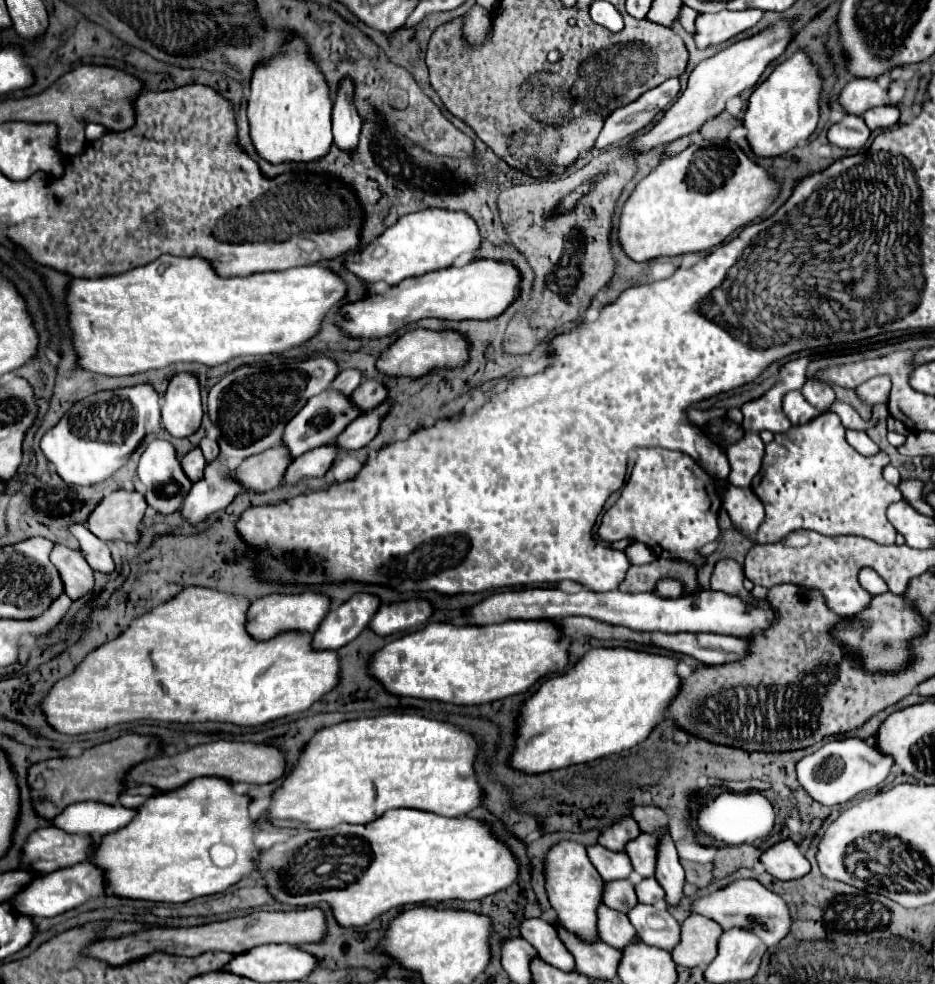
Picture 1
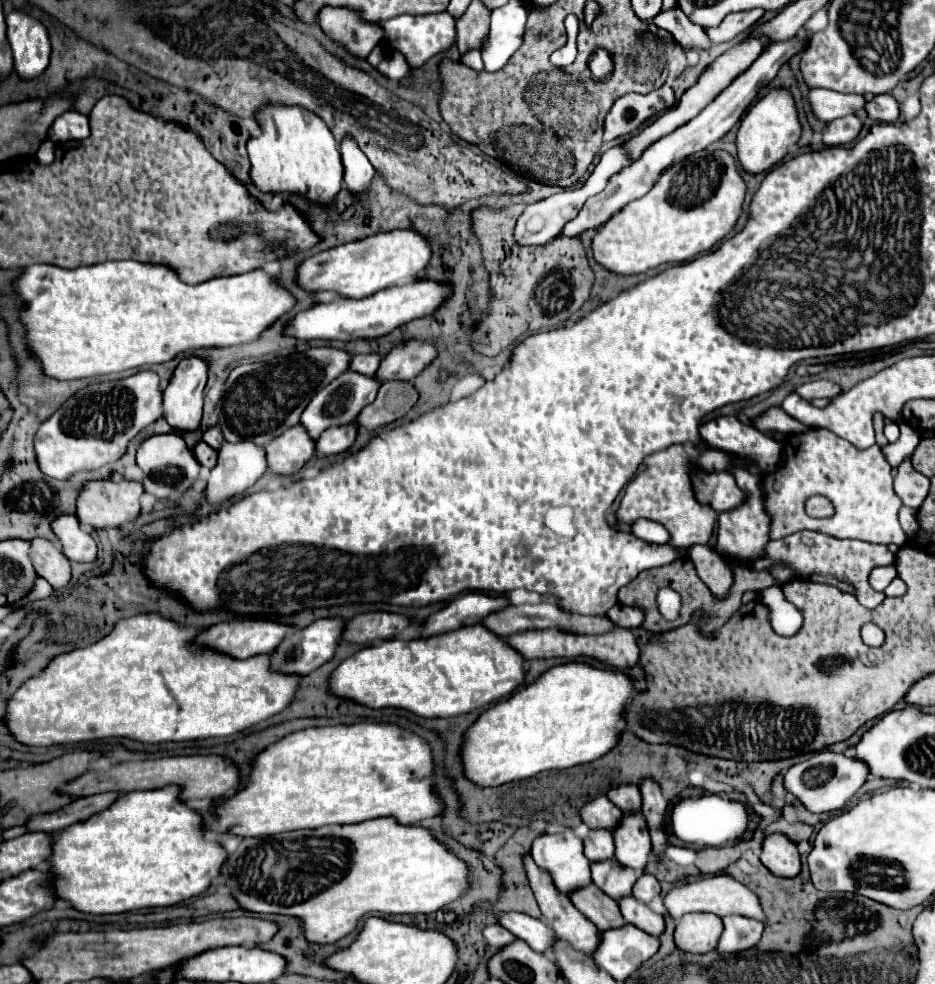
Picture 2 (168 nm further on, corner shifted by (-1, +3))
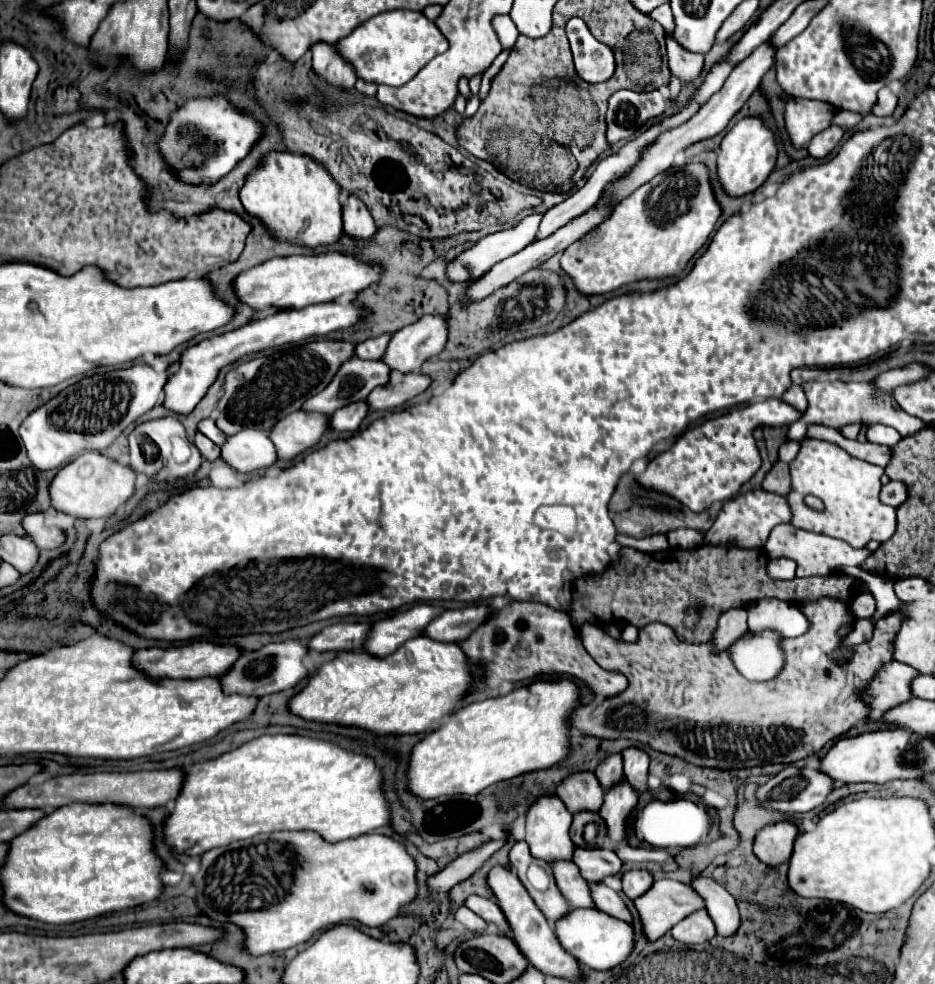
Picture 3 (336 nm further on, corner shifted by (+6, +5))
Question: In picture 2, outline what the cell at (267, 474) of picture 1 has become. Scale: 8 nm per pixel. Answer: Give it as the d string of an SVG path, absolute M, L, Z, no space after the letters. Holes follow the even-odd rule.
M298 423L290 427L286 433L282 433L280 437L276 437L266 447L266 451L268 451L268 465L272 473L292 475L316 453L316 441Z

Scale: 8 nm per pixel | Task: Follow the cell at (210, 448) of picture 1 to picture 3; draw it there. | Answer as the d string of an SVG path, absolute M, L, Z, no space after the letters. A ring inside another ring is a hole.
M203 419L201 423L199 423L199 431L205 435L205 437L209 437L213 443L217 443L217 445L223 445L225 443L225 433L221 433L219 429L217 429L217 425L215 425L215 421L213 419Z

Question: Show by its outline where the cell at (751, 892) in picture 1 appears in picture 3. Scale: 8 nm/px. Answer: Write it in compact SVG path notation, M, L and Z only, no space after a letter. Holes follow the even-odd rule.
M673 879L655 881L653 887L635 899L637 913L643 921L643 931L649 939L665 935L673 923L679 923L697 909L705 909L705 899L691 885Z

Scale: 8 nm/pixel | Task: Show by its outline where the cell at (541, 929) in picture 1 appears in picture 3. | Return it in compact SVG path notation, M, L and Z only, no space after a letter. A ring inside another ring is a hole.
M471 895L471 897L465 901L465 905L467 905L473 913L477 913L481 919L485 919L487 923L499 925L505 933L511 931L505 915L503 915L503 911L501 911L501 907L499 907L493 899L485 899L485 897L479 897L479 895Z

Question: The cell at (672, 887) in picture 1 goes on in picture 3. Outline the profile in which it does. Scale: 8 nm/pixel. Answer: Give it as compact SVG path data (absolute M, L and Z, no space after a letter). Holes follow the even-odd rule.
M625 749L623 751L623 767L625 767L625 779L631 783L631 787L641 795L649 791L647 787L647 775L649 775L649 757L641 749Z

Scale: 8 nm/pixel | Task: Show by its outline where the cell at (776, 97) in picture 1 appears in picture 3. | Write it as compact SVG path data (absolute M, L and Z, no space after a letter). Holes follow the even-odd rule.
M751 115L737 121L723 137L719 147L719 157L717 157L717 171L725 191L733 197L739 197L739 195L755 191L773 171L775 161L777 161L775 133L765 125L761 117Z

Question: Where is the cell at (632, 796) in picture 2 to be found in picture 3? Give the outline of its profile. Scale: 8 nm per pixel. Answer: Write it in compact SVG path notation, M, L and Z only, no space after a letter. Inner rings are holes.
M619 753L609 755L597 769L595 769L595 777L599 779L601 787L605 791L609 791L609 787L617 785L625 775L623 775L623 759Z

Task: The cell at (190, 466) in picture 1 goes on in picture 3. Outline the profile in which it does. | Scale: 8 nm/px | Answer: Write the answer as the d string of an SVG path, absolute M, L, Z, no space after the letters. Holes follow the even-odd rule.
M195 433L195 447L199 449L199 453L201 453L201 457L203 459L207 459L207 461L215 461L215 459L219 459L219 447L213 443L213 441L209 441L203 433Z

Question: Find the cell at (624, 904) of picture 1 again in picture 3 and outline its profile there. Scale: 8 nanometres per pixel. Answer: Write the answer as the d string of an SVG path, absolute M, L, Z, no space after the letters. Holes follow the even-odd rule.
M575 849L573 863L579 867L587 883L601 883L603 879L621 871L621 859L609 849Z

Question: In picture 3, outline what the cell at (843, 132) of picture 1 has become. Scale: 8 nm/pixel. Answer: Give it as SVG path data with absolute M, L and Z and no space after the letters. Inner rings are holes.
M839 125L827 127L825 131L821 131L821 135L815 135L809 141L809 147L807 147L809 155L815 157L815 159L821 159L821 157L829 155L839 145L839 141L843 139L843 133L845 133L845 129L839 127Z

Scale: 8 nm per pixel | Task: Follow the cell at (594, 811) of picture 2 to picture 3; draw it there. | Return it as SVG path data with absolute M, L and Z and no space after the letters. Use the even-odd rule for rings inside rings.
M589 771L575 773L567 777L559 787L557 787L559 799L565 803L569 813L581 813L581 811L593 811L597 813L603 803L605 791L599 787L597 777Z

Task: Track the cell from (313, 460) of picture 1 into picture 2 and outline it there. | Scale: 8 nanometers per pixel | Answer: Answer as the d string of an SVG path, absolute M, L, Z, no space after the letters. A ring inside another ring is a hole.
M356 423L328 427L316 441L316 453L322 455L322 457L344 453L354 443L356 433L358 433Z

